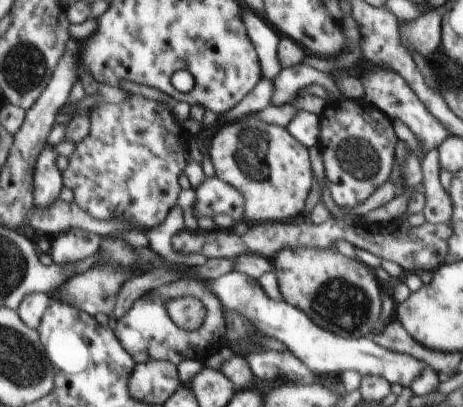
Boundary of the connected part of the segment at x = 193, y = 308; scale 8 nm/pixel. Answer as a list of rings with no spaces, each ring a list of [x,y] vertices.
[[[192,296],[169,299],[166,311],[179,328],[190,331],[201,328],[206,318],[206,306],[202,300]]]

